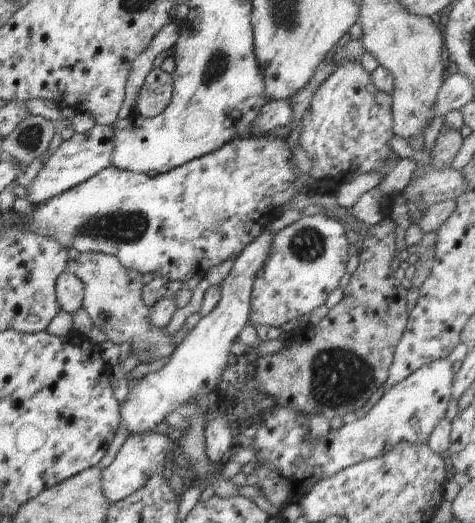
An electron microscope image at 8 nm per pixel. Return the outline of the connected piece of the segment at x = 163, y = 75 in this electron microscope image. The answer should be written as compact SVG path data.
M160 68L152 69L138 94L136 112L145 119L159 115L168 106L172 91L172 75Z

